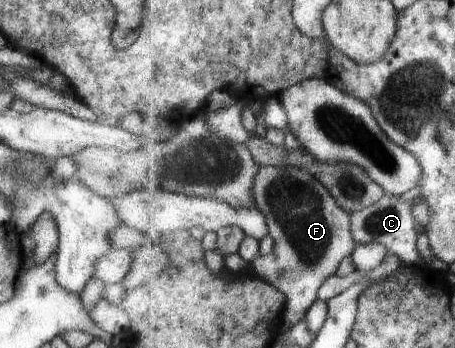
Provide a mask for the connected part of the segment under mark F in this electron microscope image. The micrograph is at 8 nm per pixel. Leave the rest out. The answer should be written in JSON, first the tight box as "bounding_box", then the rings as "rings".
{"bounding_box":[251,167,356,332],"rings":[[[260,167],[253,194],[257,208],[268,219],[274,252],[253,261],[251,269],[253,274],[285,293],[286,308],[281,314],[280,332],[289,332],[306,318],[307,311],[319,299],[318,292],[324,280],[335,275],[341,262],[356,249],[351,214],[338,204],[318,178],[297,167]]]}

